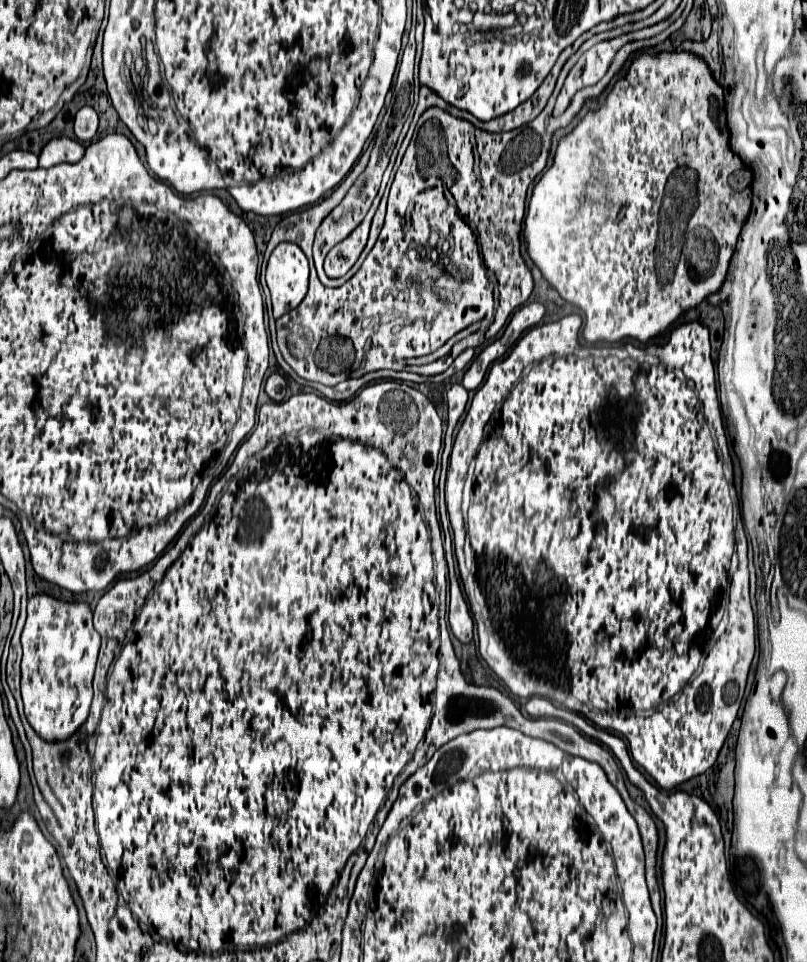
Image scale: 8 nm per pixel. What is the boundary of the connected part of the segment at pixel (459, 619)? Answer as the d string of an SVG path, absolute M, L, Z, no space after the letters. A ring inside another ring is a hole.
M444 533L445 545L444 552L449 570L449 591L450 591L450 604L448 604L448 622L450 628L454 632L454 636L460 642L470 642L472 640L472 630L474 630L474 622L468 610L468 604L464 600L464 594L460 587L459 578L456 574L453 540L450 534Z

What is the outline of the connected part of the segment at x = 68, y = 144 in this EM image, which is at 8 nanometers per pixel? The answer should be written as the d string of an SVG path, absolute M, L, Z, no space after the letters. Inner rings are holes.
M54 138L40 152L40 166L50 168L62 162L78 162L86 152L86 146L70 138Z

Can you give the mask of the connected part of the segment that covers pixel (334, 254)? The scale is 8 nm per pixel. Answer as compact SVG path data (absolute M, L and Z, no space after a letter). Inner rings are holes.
M368 212L368 216L362 220L362 224L350 234L350 238L342 240L338 246L334 246L334 250L328 252L326 260L324 260L324 270L330 278L340 278L344 276L358 260L358 256L362 254L366 240L368 240L368 230L370 230L370 222L372 222L374 212Z

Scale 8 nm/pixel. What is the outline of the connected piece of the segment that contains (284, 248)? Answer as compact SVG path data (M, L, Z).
M282 242L274 248L266 268L266 284L272 294L274 318L302 302L308 292L308 260L296 244Z

